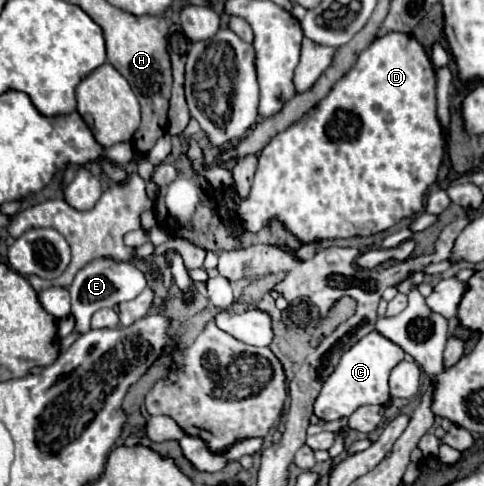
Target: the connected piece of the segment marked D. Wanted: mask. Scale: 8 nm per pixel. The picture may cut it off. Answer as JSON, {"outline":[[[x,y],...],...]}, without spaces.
{"outline":[[[388,33],[388,35],[372,41],[370,47],[366,47],[358,55],[356,65],[332,87],[328,97],[324,97],[316,105],[316,109],[308,111],[300,121],[290,125],[286,131],[278,133],[264,147],[264,151],[258,157],[258,169],[252,179],[250,195],[248,195],[248,199],[240,201],[238,215],[240,215],[244,229],[248,229],[248,231],[260,231],[262,227],[270,225],[272,221],[280,221],[284,225],[284,229],[288,233],[292,233],[294,237],[298,237],[302,243],[322,241],[322,239],[346,239],[346,237],[356,237],[356,235],[376,235],[376,233],[390,229],[392,225],[400,223],[406,217],[414,217],[416,213],[420,213],[424,209],[424,195],[426,195],[428,187],[436,181],[438,167],[442,163],[442,155],[444,155],[444,135],[442,135],[442,127],[440,127],[440,121],[436,115],[436,77],[434,77],[430,57],[426,55],[424,47],[412,35]]]}

